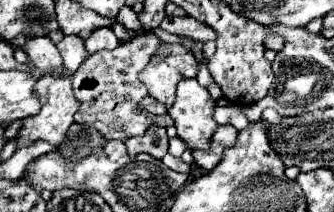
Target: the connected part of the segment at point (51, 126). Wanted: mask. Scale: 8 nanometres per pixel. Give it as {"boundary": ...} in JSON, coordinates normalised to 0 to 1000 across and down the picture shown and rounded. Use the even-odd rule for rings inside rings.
{"boundary":[[[135,349],[129,368],[117,368],[111,377],[111,462],[123,472],[123,528],[111,547],[69,566],[69,594],[51,632],[51,698],[87,689],[111,660],[135,660],[171,698],[195,660],[195,623],[219,585],[219,547],[237,509],[237,481],[213,415],[213,368],[201,349]]]}

